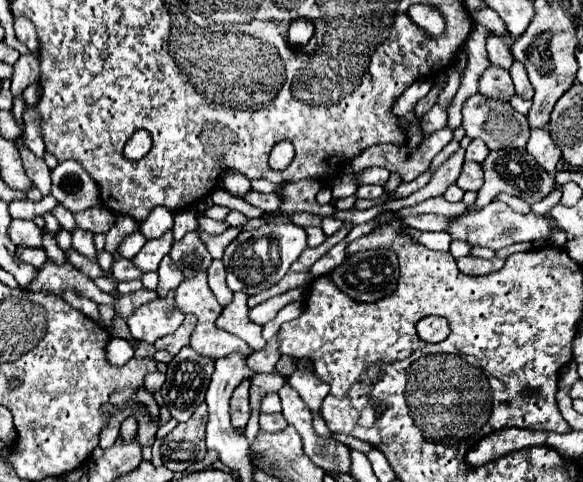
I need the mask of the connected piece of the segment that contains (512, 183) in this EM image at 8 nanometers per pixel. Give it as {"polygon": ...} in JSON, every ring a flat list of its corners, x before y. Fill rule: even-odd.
{"polygon":[[505,148,505,150,489,152,489,156,485,158,485,162,481,166,483,166,483,172,485,172,485,184,477,192,475,204,468,206,466,212,481,210,489,202,493,202,497,194,511,194,511,196,525,200,527,204,535,204,535,202,547,198,555,190,555,180,549,176,549,172,545,172,533,160,533,156,529,156,529,152,525,148]]}

